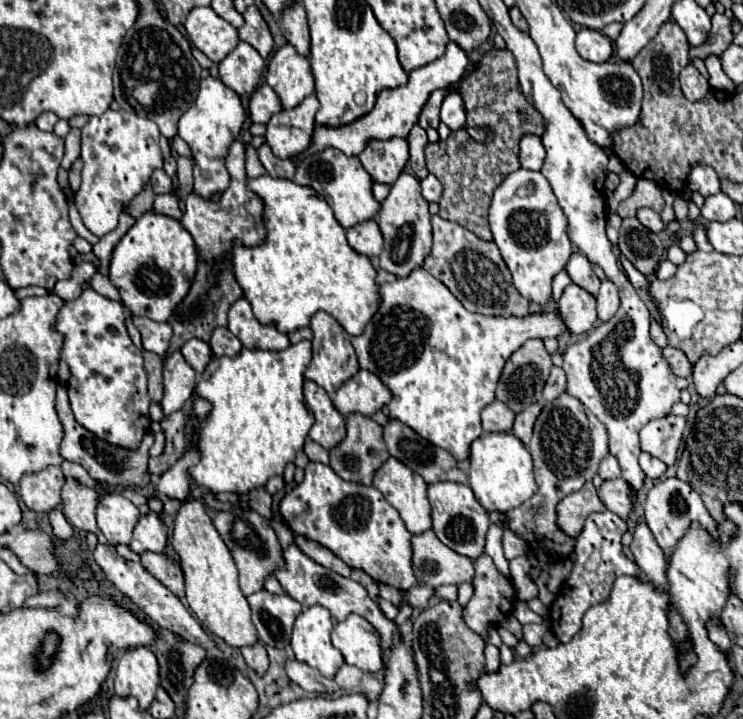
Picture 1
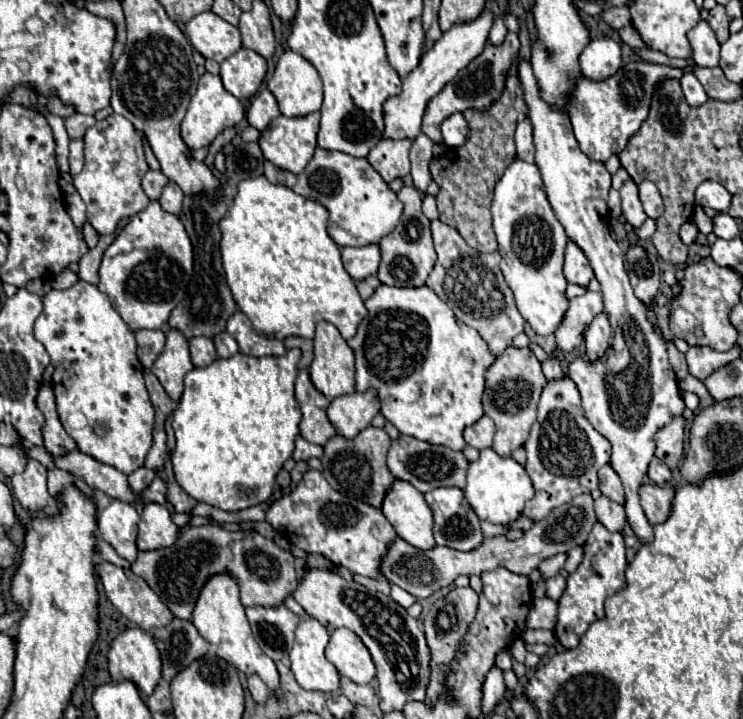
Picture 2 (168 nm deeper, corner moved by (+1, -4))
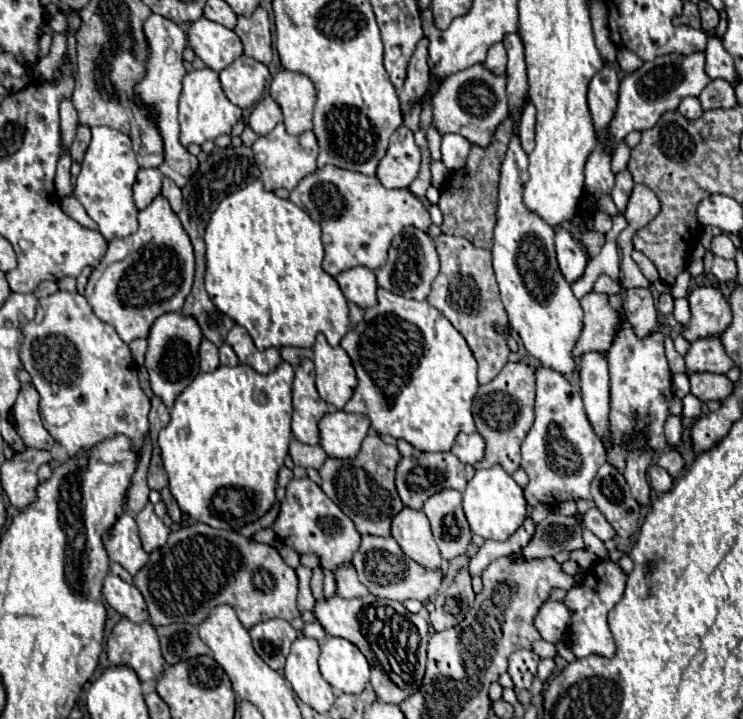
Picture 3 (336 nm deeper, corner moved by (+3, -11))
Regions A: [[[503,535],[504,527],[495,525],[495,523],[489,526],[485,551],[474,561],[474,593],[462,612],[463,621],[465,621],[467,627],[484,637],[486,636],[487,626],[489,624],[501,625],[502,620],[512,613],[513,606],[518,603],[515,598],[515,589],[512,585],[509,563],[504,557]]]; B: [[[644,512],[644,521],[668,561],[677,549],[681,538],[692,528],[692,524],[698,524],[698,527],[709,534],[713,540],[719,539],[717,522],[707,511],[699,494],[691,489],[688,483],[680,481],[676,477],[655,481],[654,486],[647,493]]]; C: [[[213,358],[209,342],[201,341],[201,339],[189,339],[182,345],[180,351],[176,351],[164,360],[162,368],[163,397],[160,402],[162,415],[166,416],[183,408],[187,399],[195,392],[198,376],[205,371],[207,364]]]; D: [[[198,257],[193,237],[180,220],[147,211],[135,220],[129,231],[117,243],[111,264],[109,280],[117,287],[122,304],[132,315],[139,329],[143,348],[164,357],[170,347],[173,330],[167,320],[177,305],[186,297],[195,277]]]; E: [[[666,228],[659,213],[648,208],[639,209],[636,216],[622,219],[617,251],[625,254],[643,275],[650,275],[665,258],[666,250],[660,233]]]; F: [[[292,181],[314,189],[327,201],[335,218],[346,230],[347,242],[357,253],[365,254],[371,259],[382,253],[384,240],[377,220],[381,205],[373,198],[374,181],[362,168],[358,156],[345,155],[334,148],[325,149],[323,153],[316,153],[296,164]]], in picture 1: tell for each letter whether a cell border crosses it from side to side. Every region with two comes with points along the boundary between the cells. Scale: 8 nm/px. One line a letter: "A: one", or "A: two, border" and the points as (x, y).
A: two, border (483, 552), (491, 559), (494, 566), (511, 580)
B: one
C: two, border (180, 351), (184, 360), (198, 375)
D: two, border (132, 316), (148, 316), (154, 320), (166, 322)
E: two, border (636, 215), (646, 227), (659, 235)
F: two, border (376, 219), (369, 218), (357, 222), (346, 230)

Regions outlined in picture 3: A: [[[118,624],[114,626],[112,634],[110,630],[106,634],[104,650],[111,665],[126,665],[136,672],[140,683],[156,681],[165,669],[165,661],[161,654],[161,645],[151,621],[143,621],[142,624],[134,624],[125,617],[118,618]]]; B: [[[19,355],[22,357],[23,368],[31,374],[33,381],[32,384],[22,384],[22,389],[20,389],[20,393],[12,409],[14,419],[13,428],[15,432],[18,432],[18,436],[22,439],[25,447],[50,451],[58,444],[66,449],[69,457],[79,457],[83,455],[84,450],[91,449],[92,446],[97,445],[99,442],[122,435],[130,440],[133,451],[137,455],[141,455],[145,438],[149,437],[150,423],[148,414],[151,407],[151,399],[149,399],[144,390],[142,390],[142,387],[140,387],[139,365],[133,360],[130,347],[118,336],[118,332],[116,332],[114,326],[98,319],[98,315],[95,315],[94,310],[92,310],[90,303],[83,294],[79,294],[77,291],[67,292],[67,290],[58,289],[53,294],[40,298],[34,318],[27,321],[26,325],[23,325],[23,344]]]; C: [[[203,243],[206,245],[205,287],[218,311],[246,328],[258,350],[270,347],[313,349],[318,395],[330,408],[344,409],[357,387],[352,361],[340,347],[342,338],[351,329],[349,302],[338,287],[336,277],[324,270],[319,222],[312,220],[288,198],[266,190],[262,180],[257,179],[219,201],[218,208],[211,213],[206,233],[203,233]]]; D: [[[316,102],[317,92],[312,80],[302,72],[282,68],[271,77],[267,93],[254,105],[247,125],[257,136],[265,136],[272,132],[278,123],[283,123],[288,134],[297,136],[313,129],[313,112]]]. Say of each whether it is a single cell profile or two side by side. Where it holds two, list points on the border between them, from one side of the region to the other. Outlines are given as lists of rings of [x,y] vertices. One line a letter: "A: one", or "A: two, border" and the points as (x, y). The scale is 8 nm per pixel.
A: one
B: two, border (33, 383), (38, 393), (39, 416), (45, 429), (57, 443)
C: two, border (339, 346), (331, 345), (319, 332), (315, 336), (313, 348)
D: two, border (267, 92), (281, 110), (283, 122)

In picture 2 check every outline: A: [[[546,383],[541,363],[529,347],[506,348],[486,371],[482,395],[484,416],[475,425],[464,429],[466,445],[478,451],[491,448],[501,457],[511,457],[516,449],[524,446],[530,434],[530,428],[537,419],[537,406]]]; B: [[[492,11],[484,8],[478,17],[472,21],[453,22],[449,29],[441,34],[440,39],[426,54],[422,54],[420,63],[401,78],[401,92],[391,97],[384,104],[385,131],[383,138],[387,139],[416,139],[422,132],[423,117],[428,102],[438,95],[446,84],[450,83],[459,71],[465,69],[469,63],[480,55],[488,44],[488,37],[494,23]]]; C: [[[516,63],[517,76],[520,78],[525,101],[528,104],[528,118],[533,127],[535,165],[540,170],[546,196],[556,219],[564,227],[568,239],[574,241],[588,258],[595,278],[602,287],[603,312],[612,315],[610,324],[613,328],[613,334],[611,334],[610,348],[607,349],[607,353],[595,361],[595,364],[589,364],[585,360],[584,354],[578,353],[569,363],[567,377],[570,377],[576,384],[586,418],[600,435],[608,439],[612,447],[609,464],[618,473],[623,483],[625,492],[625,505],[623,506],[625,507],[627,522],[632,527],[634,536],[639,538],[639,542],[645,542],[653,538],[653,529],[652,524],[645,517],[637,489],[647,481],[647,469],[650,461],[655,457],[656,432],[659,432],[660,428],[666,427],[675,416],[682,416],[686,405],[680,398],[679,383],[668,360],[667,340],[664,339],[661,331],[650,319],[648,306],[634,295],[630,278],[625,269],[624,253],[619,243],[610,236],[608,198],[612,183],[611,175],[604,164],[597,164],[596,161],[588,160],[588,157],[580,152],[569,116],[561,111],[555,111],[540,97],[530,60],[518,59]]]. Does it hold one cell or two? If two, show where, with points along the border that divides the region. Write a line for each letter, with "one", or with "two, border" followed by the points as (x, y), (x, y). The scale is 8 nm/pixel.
A: two, border (484, 416), (486, 415), (495, 427), (491, 448)
B: one
C: one

